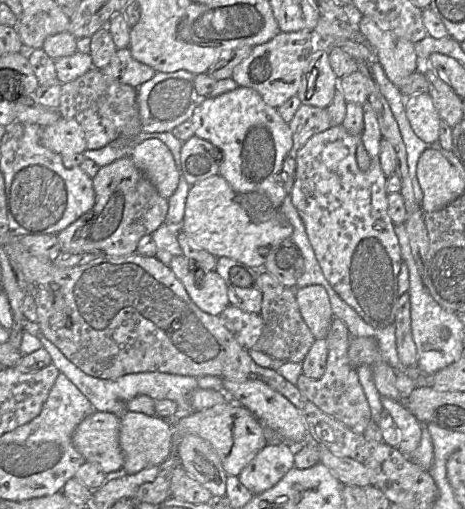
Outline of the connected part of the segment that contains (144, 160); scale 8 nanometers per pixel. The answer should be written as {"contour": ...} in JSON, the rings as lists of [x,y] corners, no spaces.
{"contour":[[[147,139],[132,149],[130,158],[158,193],[169,199],[179,183],[179,172],[170,149],[159,139]]]}

